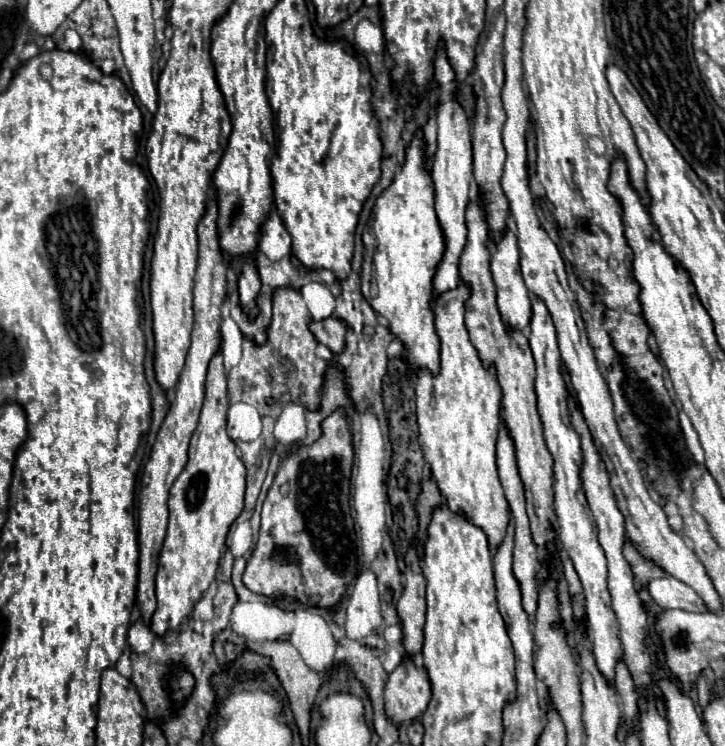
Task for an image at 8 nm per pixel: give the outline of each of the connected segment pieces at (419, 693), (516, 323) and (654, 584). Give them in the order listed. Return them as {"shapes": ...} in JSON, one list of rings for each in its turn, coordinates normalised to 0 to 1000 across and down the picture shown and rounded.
{"shapes":[[[[556,879],[553,890],[537,903],[531,917],[531,954],[542,971],[578,962],[594,938],[594,914],[589,898],[575,893],[567,879]]],[[[699,308],[697,319],[683,330],[683,340],[677,343],[677,367],[686,383],[686,410],[697,437],[702,442],[721,442],[724,437],[730,437],[732,429],[732,402],[721,381],[721,373],[716,370],[716,332],[713,319],[705,308]]],[[[926,772],[895,777],[892,794],[898,796],[901,807],[912,815],[939,815],[948,820],[975,820],[970,815],[970,804],[959,799],[959,791]]]]}

